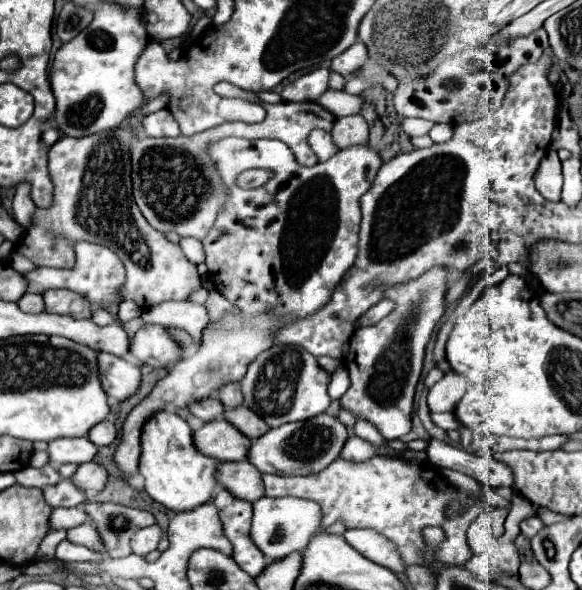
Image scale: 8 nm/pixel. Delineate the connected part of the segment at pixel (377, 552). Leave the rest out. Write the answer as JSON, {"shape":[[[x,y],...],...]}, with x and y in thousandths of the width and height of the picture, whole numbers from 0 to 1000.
{"shape":[[[595,898],[591,912],[622,942],[636,946],[639,953],[646,953],[653,959],[670,963],[674,969],[694,973],[698,956],[691,953],[687,936],[680,932],[680,925],[670,915],[663,915],[649,902],[643,902],[643,898]]]}

